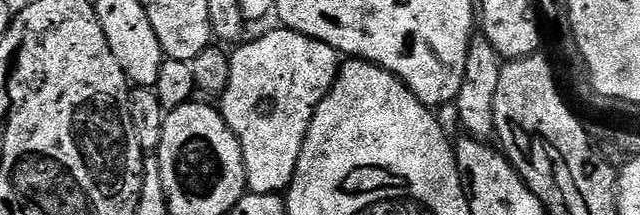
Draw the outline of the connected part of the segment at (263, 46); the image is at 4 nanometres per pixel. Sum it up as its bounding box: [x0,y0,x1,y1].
[221,29,341,195]

